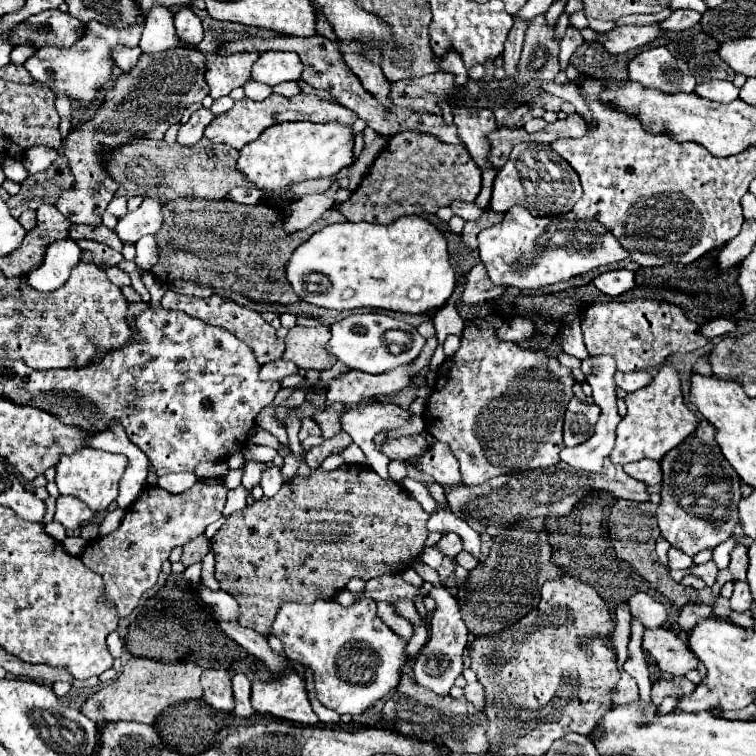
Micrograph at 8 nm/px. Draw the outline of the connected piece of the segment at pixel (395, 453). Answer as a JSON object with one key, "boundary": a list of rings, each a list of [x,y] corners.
{"boundary":[[[426,431],[412,435],[412,437],[400,437],[400,439],[386,439],[382,445],[382,453],[390,459],[402,459],[402,461],[416,461],[424,451],[430,447],[430,435]]]}

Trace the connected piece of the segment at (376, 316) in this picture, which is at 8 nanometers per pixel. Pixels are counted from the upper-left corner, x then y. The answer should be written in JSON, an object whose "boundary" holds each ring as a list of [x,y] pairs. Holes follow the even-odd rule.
{"boundary":[[[354,313],[354,315],[348,315],[346,319],[330,325],[330,331],[332,331],[332,337],[330,341],[326,343],[328,347],[328,353],[332,353],[336,359],[340,359],[344,365],[348,365],[350,369],[358,369],[358,371],[364,371],[364,373],[384,373],[384,371],[390,371],[402,363],[408,363],[412,359],[416,359],[424,347],[424,337],[416,331],[416,327],[400,321],[400,319],[392,319],[388,315],[382,315],[382,313]],[[388,329],[402,329],[402,331],[408,331],[412,335],[412,345],[410,349],[394,355],[388,345],[384,343],[384,333]]]}

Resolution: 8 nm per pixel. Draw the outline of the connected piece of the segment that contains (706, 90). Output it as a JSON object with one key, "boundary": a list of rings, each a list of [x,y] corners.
{"boundary":[[[708,81],[708,83],[698,83],[694,89],[696,95],[716,101],[716,103],[732,103],[738,99],[740,89],[732,81]]]}

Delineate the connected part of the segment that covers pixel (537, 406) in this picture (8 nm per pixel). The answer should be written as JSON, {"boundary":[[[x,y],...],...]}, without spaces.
{"boundary":[[[470,323],[462,333],[460,349],[440,365],[436,377],[438,381],[434,393],[428,397],[424,421],[434,439],[450,445],[460,463],[464,483],[482,485],[496,475],[550,467],[560,461],[558,455],[564,449],[564,411],[574,397],[574,377],[572,371],[562,367],[554,357],[522,349],[516,343],[498,341],[494,327],[488,323],[482,323],[480,329]]]}

